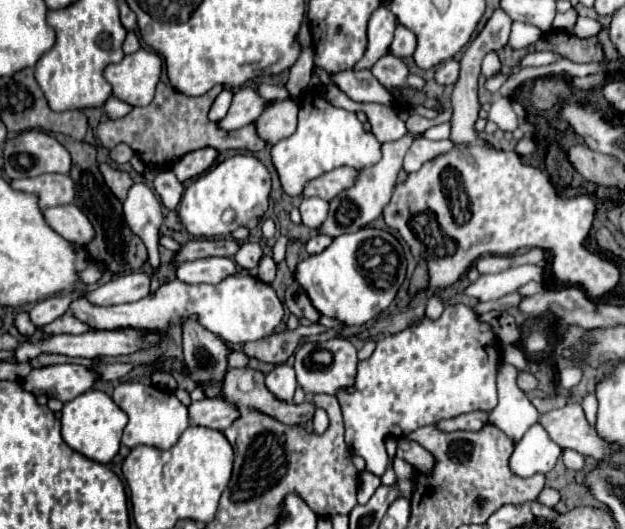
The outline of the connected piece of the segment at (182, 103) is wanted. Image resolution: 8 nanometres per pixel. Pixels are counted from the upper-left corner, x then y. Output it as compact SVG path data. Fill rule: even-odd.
M159 82L153 102L147 108L133 108L127 116L117 120L103 120L97 126L97 138L109 150L117 142L125 142L149 168L171 168L183 154L199 148L217 148L217 150L263 150L267 144L259 140L255 124L249 124L241 130L225 132L215 122L207 118L207 94L199 98L189 98L175 92L169 84Z

